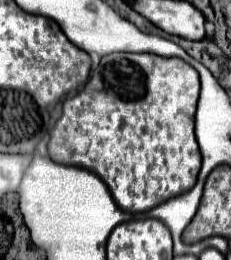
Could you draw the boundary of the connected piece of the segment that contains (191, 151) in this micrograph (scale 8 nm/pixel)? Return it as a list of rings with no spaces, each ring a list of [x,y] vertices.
[[[109,53],[105,57],[101,57],[97,69],[93,71],[91,79],[87,81],[87,85],[73,97],[69,97],[63,103],[63,113],[59,117],[59,121],[55,123],[55,127],[51,129],[51,139],[49,139],[49,157],[55,163],[63,163],[63,165],[75,165],[75,167],[83,167],[95,175],[99,175],[103,179],[103,183],[109,187],[115,203],[129,213],[143,213],[159,203],[163,203],[165,199],[171,199],[179,193],[189,191],[195,181],[197,181],[197,173],[201,169],[201,153],[195,141],[195,133],[193,133],[193,117],[195,117],[195,107],[197,107],[197,99],[199,99],[199,73],[185,63],[179,57],[159,57],[155,53]]]

